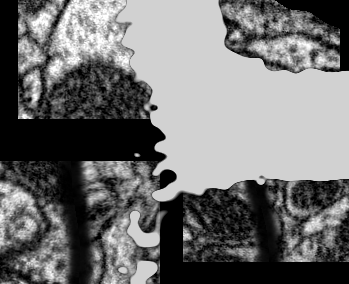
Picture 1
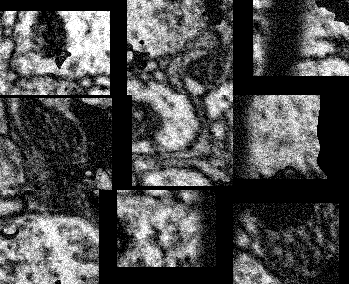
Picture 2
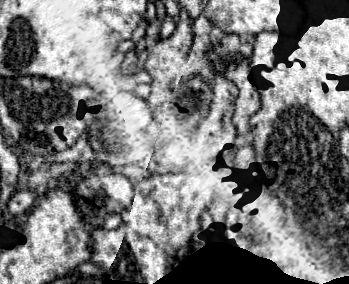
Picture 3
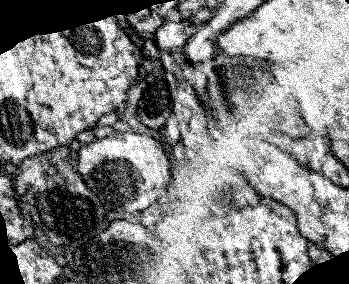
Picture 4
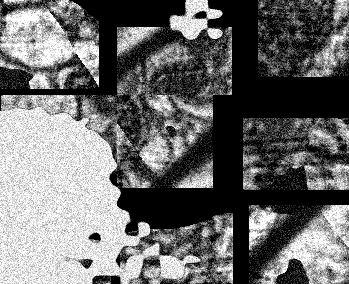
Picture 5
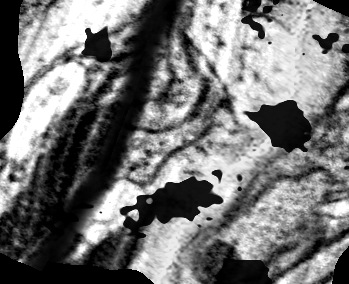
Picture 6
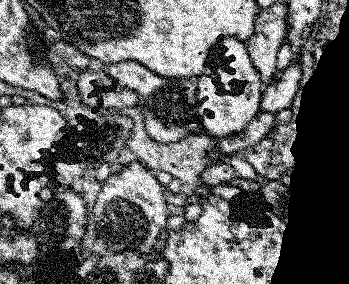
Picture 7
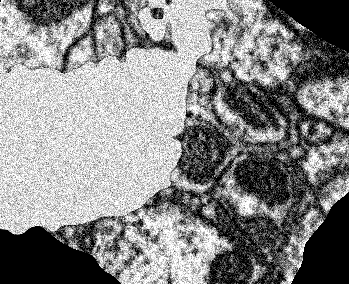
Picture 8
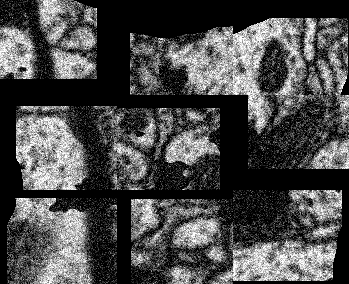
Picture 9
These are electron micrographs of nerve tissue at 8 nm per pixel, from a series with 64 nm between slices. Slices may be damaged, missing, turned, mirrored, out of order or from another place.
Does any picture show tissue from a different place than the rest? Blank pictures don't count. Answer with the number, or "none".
6

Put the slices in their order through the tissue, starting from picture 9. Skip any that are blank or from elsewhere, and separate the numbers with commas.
9, 2, 4, 1, 5, 8, 7, 3

